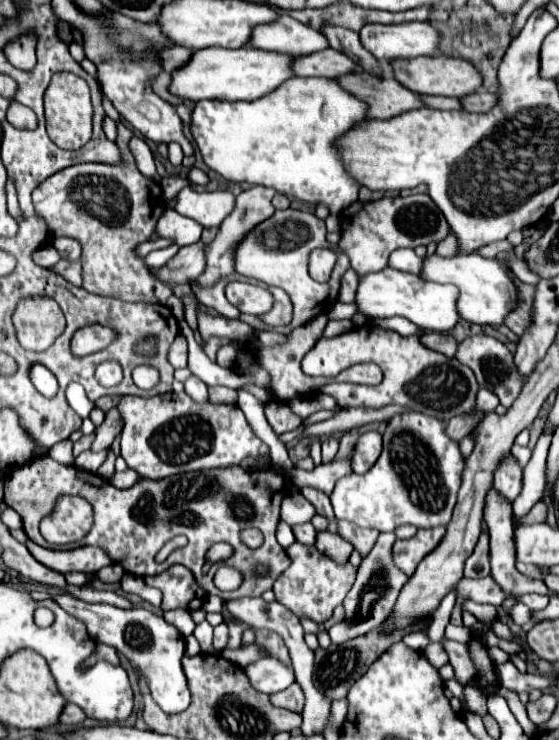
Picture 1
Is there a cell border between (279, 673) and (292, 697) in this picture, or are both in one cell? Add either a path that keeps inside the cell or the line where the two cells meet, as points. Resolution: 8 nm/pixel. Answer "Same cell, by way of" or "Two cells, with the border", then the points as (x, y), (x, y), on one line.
Two cells, with the border (270, 696), (275, 695), (280, 691), (285, 691), (288, 687), (290, 687), (290, 685), (292, 685), (292, 683), (295, 682)

